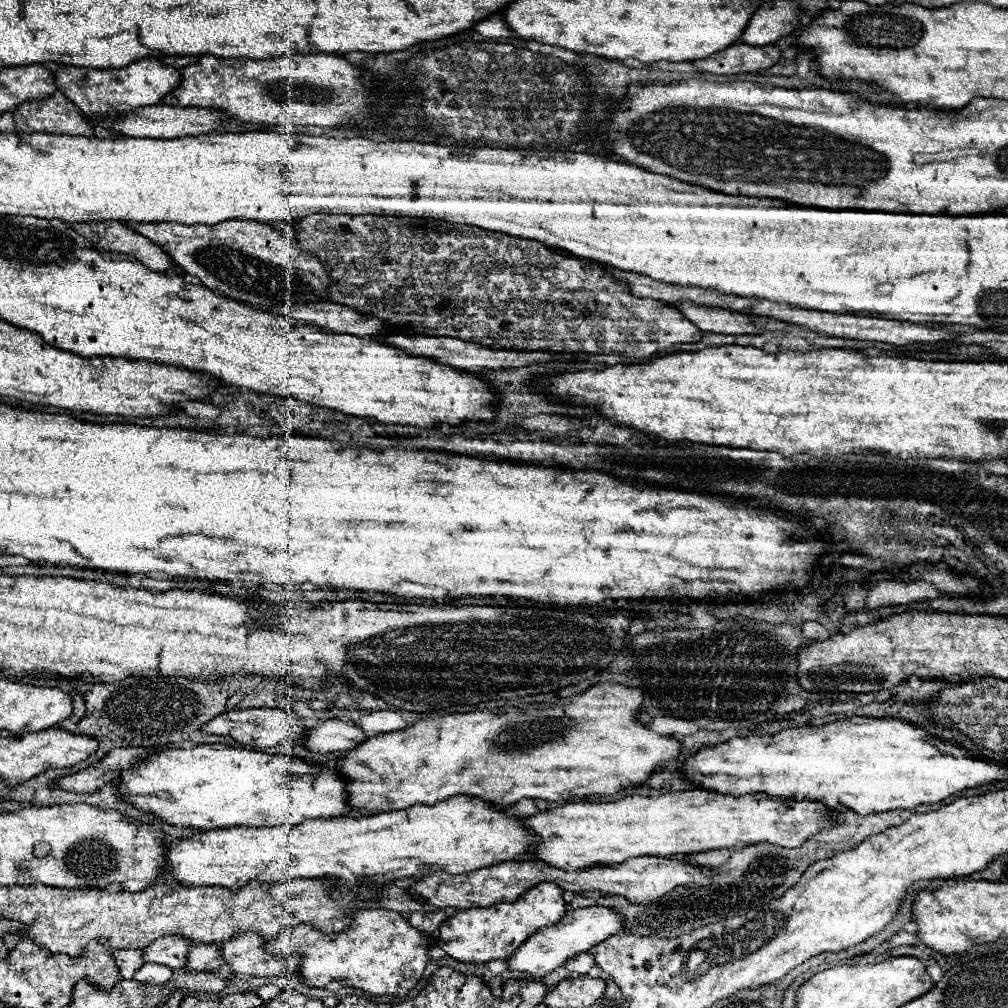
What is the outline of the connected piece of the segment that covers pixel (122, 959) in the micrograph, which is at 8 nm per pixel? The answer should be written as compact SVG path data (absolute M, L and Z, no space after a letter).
M114 950L112 956L114 956L114 962L116 962L116 966L120 970L120 976L124 980L132 978L134 972L144 964L142 950Z

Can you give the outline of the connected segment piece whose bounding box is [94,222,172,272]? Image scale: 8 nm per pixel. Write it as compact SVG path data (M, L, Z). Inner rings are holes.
M106 222L106 232L100 234L100 240L96 240L94 246L100 250L130 254L156 272L164 272L172 266L172 258L158 244L150 242L122 222Z

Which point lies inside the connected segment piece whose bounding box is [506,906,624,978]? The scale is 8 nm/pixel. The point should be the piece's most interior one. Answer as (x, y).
(579, 930)

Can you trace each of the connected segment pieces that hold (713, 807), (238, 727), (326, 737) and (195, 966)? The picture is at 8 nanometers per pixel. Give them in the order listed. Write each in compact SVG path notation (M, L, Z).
M684 790L684 792L668 792L660 796L624 796L620 800L576 800L560 804L552 810L538 812L534 816L522 818L524 826L532 830L540 838L540 846L532 850L538 860L548 862L560 870L578 870L588 866L610 866L626 862L636 856L688 856L694 852L718 850L718 848L734 848L736 844L758 844L770 842L784 848L802 846L804 840L818 834L822 828L832 824L832 816L822 816L822 804L814 802L796 802L796 800L780 800L780 798L758 798L758 796L724 796L708 790Z
M248 708L248 710L232 710L232 712L224 712L216 718L212 718L210 722L206 722L200 728L204 734L218 734L218 736L230 736L236 742L240 742L242 746L252 746L252 748L270 748L276 744L282 744L286 740L294 740L300 742L302 738L302 724L300 720L292 718L290 712L280 710L280 708Z
M326 720L318 726L308 728L308 738L304 738L302 746L310 752L330 754L330 752L346 752L366 740L366 734L352 722L342 720Z
M196 944L190 946L188 962L184 970L196 970L196 972L214 972L224 964L224 958L220 954L218 944Z

